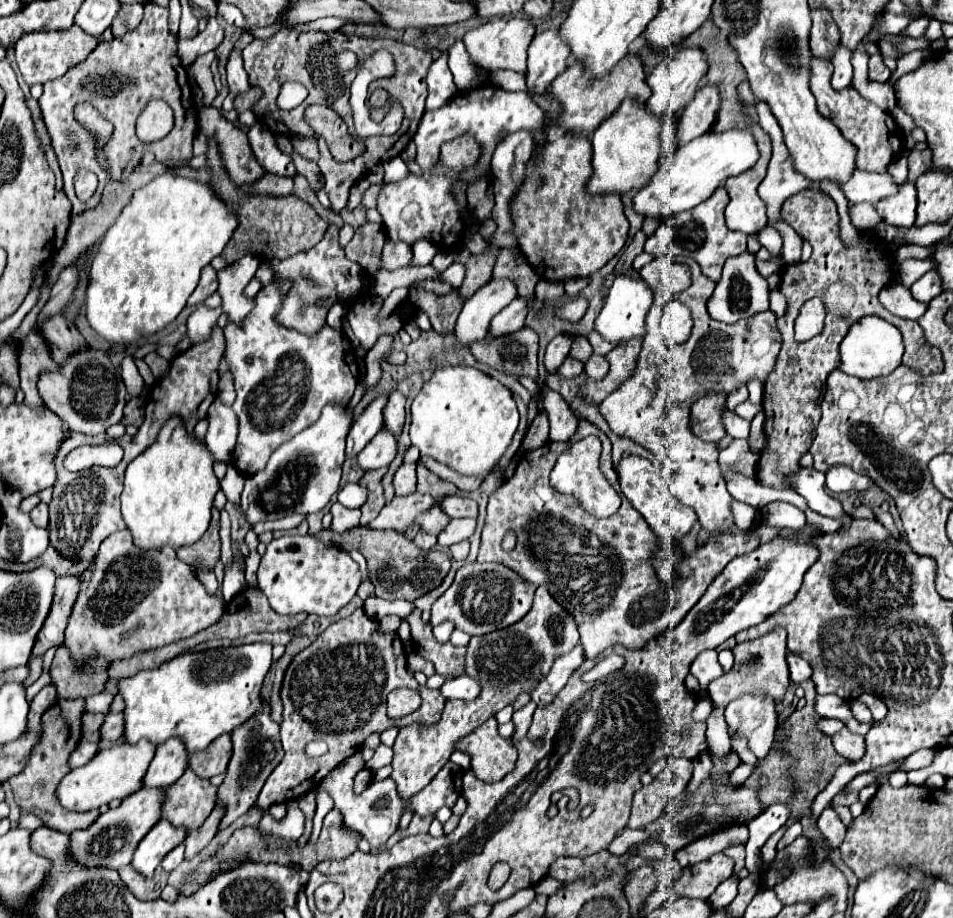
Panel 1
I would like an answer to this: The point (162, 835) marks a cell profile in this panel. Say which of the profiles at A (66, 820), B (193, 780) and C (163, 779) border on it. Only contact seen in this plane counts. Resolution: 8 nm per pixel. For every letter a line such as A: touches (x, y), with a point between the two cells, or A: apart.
A: apart
B: touches (175, 825)
C: apart

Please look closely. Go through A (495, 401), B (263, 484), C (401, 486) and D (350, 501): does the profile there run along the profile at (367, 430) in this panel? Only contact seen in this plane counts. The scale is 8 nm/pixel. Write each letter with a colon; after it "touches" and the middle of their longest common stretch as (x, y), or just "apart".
A: apart
B: touches (347, 437)
C: apart
D: apart

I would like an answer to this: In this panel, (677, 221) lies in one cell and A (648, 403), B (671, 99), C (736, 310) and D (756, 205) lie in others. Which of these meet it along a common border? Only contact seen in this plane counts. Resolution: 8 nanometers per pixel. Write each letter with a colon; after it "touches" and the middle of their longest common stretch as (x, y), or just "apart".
A: touches (697, 264)
B: apart
C: touches (724, 264)
D: touches (724, 214)

